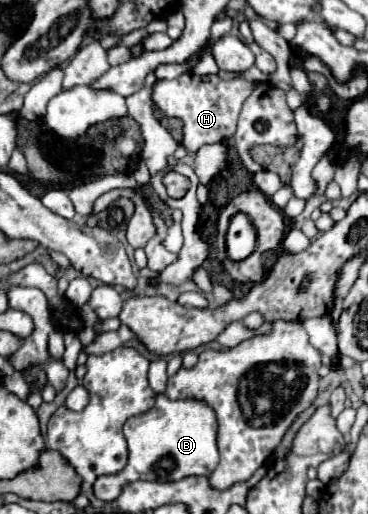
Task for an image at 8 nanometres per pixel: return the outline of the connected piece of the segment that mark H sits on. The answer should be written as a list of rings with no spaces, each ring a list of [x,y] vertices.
[[[185,73],[171,81],[159,81],[155,85],[153,101],[165,111],[167,117],[177,117],[183,121],[183,145],[195,153],[207,143],[219,143],[233,135],[241,107],[253,89],[255,85],[245,79],[225,81],[219,75]]]

